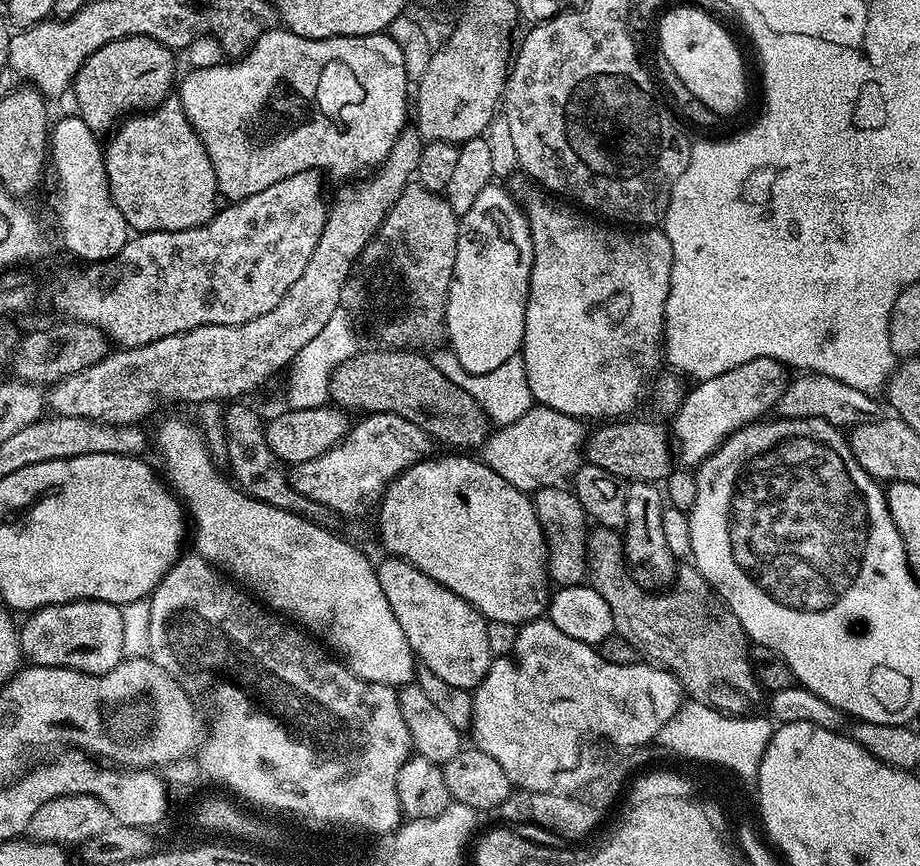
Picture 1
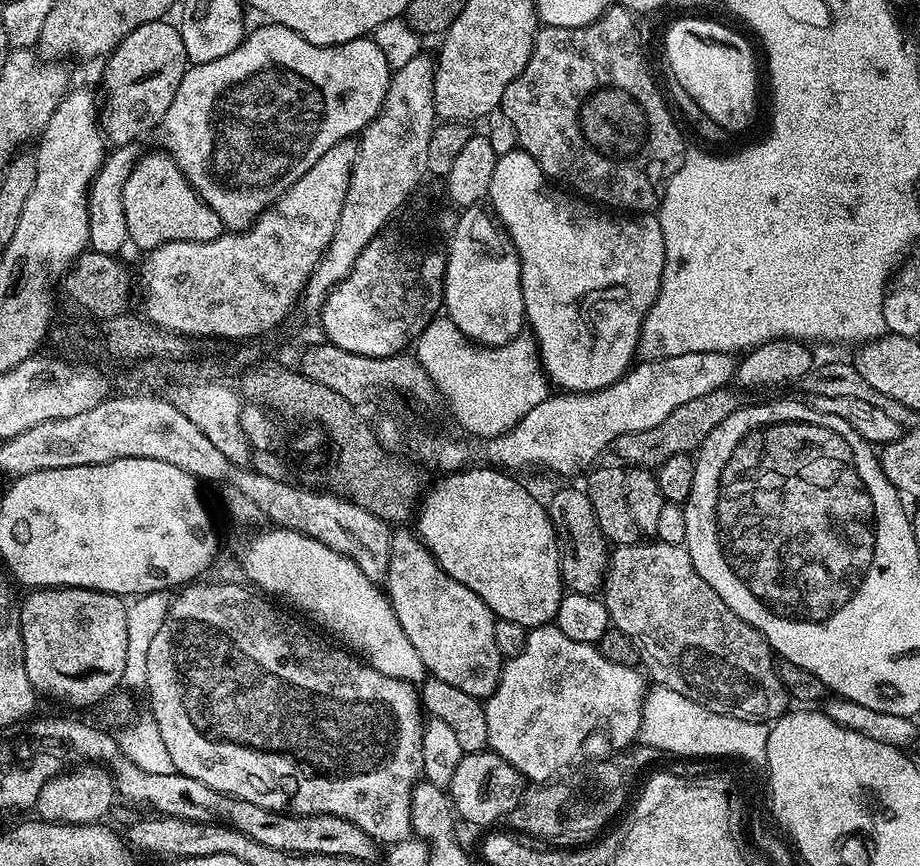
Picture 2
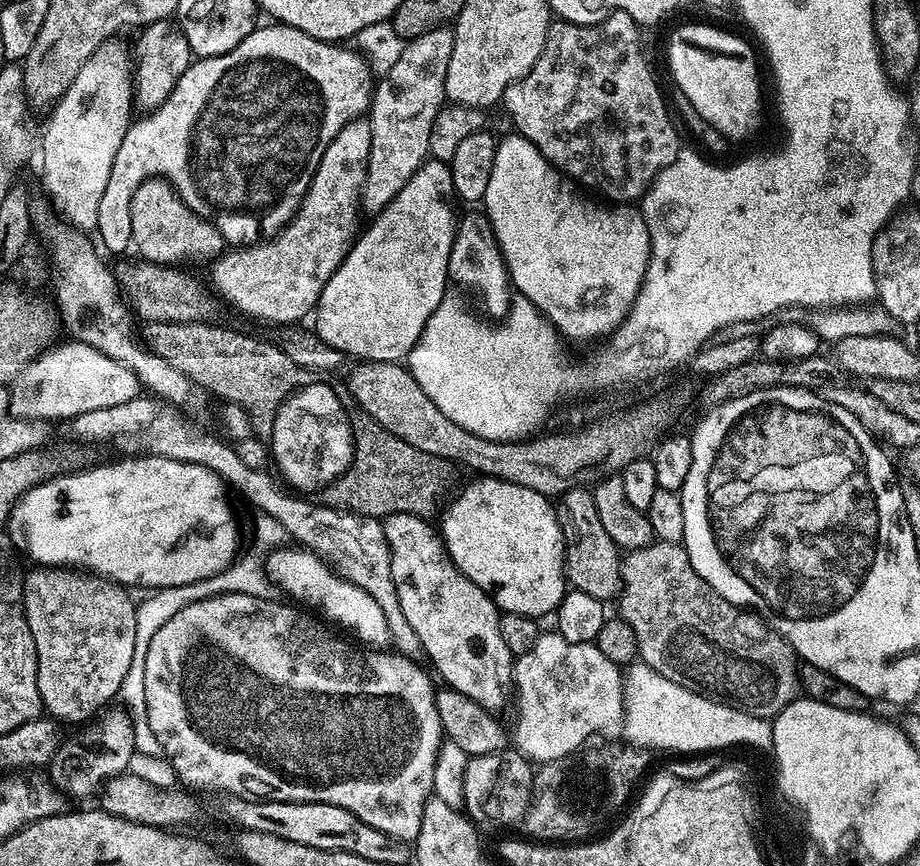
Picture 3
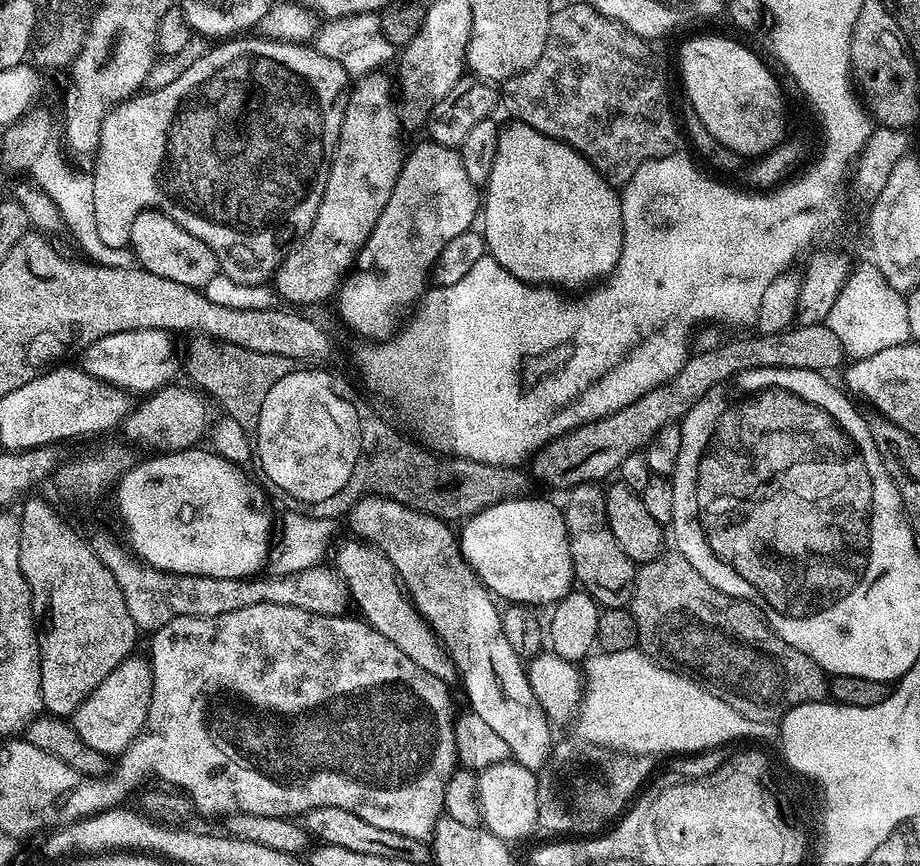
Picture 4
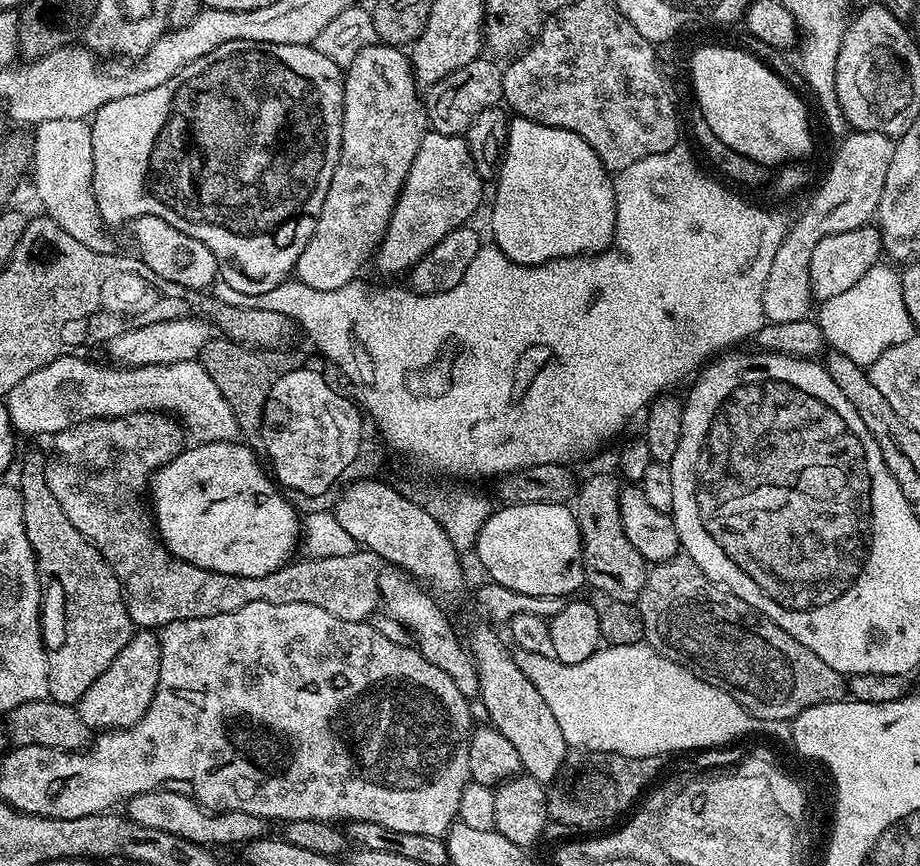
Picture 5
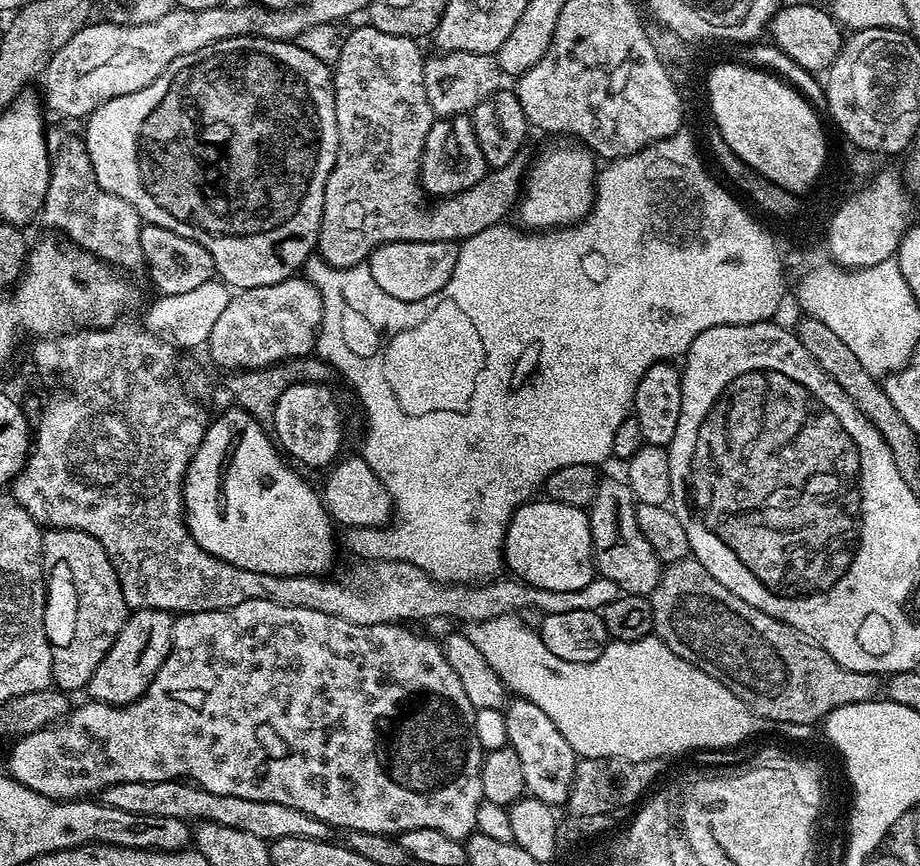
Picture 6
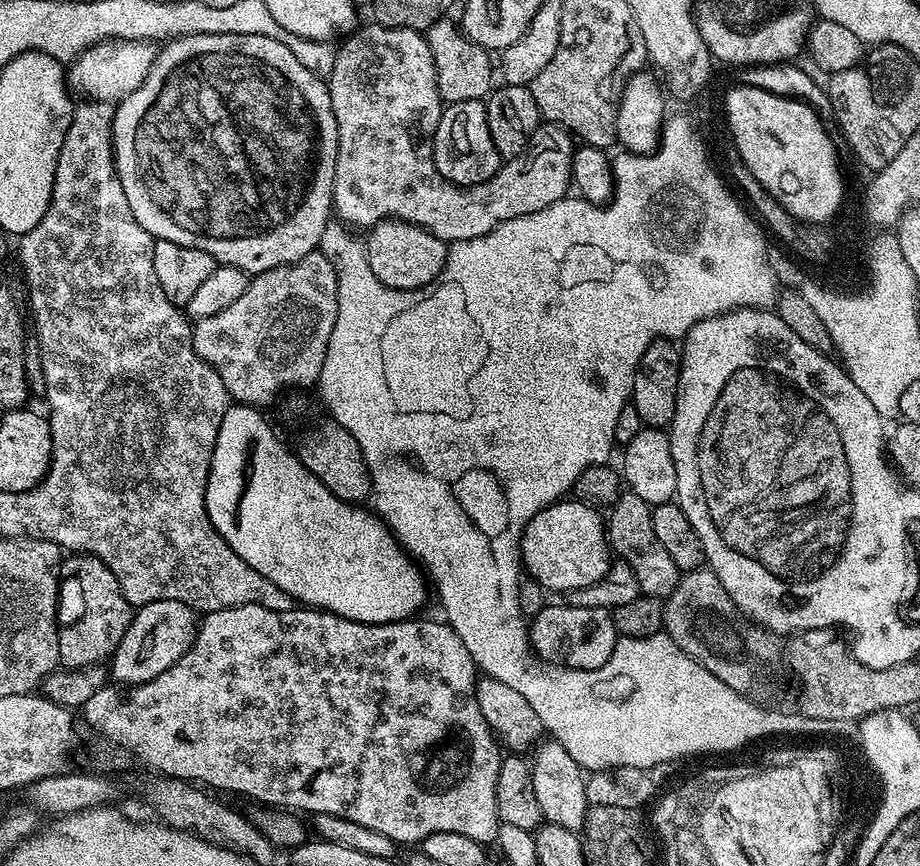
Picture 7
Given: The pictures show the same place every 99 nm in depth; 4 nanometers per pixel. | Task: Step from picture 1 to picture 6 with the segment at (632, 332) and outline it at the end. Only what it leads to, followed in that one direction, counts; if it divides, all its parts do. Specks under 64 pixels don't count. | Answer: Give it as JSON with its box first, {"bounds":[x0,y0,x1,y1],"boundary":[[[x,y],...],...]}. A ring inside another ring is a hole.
{"bounds":[518,142,597,230],"boundary":[[[564,142],[561,148],[542,153],[526,176],[526,195],[518,205],[519,223],[528,230],[552,230],[585,219],[596,203],[597,181],[597,161],[579,143]]]}

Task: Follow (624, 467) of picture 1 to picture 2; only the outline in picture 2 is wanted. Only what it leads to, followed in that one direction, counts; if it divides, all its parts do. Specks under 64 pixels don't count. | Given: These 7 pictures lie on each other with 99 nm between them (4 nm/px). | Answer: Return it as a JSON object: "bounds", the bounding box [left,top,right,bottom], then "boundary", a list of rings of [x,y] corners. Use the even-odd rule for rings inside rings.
{"bounds":[614,386,738,470],"boundary":[[[732,386],[711,390],[710,393],[695,398],[692,402],[678,406],[672,414],[667,415],[653,429],[618,436],[614,443],[617,458],[625,460],[625,462],[620,462],[628,466],[655,470],[662,462],[666,462],[666,458],[670,458],[674,454],[695,453],[699,449],[700,443],[710,434],[710,430],[714,430],[714,426],[718,426],[718,422],[722,422],[722,418],[729,416],[738,406],[735,390],[737,391]]]}

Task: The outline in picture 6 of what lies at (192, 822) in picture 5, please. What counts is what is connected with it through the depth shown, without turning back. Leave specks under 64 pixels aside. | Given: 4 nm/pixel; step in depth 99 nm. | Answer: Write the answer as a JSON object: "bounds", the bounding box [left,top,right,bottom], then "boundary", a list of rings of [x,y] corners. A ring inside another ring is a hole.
{"bounds":[99,780,334,841],"boundary":[[[163,780],[162,782],[122,782],[104,789],[99,793],[99,803],[114,806],[114,810],[126,810],[130,814],[154,814],[158,818],[178,818],[189,822],[200,820],[213,820],[226,826],[234,826],[238,830],[246,830],[255,834],[257,838],[274,841],[278,838],[310,838],[311,840],[331,841],[334,829],[331,824],[322,822],[302,810],[294,810],[290,806],[282,806],[282,802],[254,802],[250,798],[234,798],[226,794],[210,794],[210,790],[199,787],[191,782],[179,780]]]}

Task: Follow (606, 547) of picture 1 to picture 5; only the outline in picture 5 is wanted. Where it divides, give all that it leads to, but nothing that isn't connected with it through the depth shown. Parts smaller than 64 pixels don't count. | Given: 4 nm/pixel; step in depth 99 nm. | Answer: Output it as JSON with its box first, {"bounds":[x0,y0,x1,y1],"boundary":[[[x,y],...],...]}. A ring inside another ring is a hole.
{"bounds":[638,554,846,721],"boundary":[[[686,554],[670,558],[649,567],[648,577],[638,601],[644,627],[644,640],[659,656],[678,662],[690,674],[718,686],[734,698],[751,715],[764,720],[793,721],[802,710],[845,699],[846,677],[843,672],[826,666],[814,650],[802,646],[798,638],[790,638],[775,622],[760,615],[742,598],[738,598],[721,584],[715,584]]]}

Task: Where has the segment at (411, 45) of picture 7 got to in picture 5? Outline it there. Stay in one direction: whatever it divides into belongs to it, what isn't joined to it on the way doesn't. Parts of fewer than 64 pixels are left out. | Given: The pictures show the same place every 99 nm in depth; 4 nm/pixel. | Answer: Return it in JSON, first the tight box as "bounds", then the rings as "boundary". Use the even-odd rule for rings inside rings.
{"bounds":[294,42,429,290],"boundary":[[[379,42],[366,46],[358,54],[358,58],[354,58],[354,62],[344,72],[344,113],[342,114],[342,142],[340,143],[340,153],[338,154],[338,166],[334,166],[334,178],[330,178],[330,190],[326,190],[326,202],[322,202],[322,214],[318,214],[318,222],[314,234],[310,238],[310,242],[306,242],[306,250],[302,250],[302,254],[298,258],[294,269],[295,279],[301,280],[306,286],[310,286],[314,290],[338,290],[342,286],[353,283],[357,279],[356,276],[364,268],[364,263],[371,261],[375,257],[376,249],[379,248],[382,238],[388,229],[388,223],[392,217],[394,206],[400,197],[402,186],[406,182],[406,178],[410,174],[410,166],[414,154],[418,154],[418,146],[422,146],[422,138],[425,132],[429,131],[428,113],[426,111],[425,101],[418,93],[418,85],[416,77],[412,74],[411,59],[401,49],[393,48],[390,44],[381,44]]]}

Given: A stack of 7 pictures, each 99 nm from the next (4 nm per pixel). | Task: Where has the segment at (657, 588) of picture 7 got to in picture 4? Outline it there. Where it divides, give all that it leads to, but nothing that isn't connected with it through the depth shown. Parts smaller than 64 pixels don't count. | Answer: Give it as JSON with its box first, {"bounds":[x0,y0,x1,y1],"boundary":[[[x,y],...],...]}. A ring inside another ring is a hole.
{"bounds":[562,483,638,609],"boundary":[[[599,483],[579,484],[577,488],[571,489],[567,496],[568,501],[563,501],[562,511],[566,522],[566,534],[570,542],[570,558],[572,559],[572,574],[575,583],[583,591],[591,594],[601,609],[628,608],[632,603],[638,566],[630,558],[626,558],[626,553],[622,551],[622,546],[618,546],[614,534],[610,534],[610,522],[606,522],[604,488]]]}

